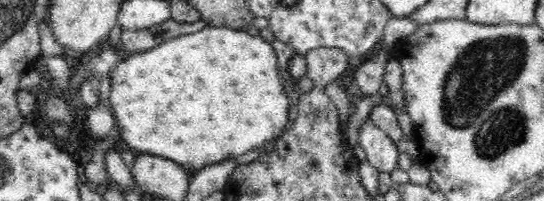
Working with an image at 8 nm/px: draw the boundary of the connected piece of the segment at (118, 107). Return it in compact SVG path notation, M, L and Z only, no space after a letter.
M210 25L209 27L205 27L205 29L164 41L159 45L153 46L151 49L133 53L131 56L118 62L110 72L111 88L108 99L109 107L113 111L116 122L115 136L123 140L131 148L131 151L174 161L181 165L181 168L190 175L218 161L238 158L246 154L247 151L263 147L267 141L277 141L285 133L285 130L290 125L293 125L293 123L289 123L291 105L289 105L289 97L287 96L290 84L283 81L281 76L277 74L277 70L279 70L277 67L277 54L273 50L273 46L265 42L260 35L253 36L247 33L246 29L225 26L213 27Z

